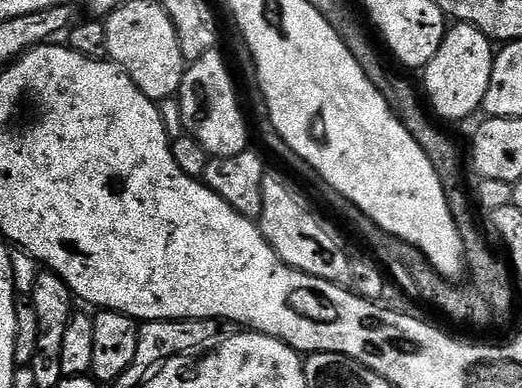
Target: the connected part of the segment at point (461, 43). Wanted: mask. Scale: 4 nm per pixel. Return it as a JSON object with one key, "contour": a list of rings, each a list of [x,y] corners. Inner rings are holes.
{"contour":[[[468,22],[451,25],[442,37],[436,56],[424,68],[426,74],[426,94],[430,97],[429,109],[458,122],[461,118],[470,118],[482,110],[482,101],[488,92],[488,80],[492,80],[492,68],[496,53],[495,43],[480,28]]]}

